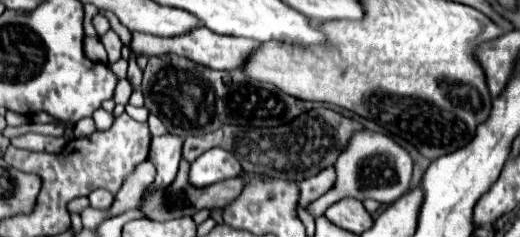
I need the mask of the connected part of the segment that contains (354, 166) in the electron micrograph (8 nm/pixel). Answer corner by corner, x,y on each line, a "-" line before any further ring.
360,129
350,137
348,145
336,159
334,187
330,191
326,191
320,199
316,199
316,203
312,203
312,207
308,207
308,211
314,217
318,217
330,205
334,205
336,201
346,199
346,197
352,197
358,201
376,199
378,203
392,203
410,189
412,167
414,167
414,161
410,157
410,153
402,145
398,145
392,137
370,131
370,129

